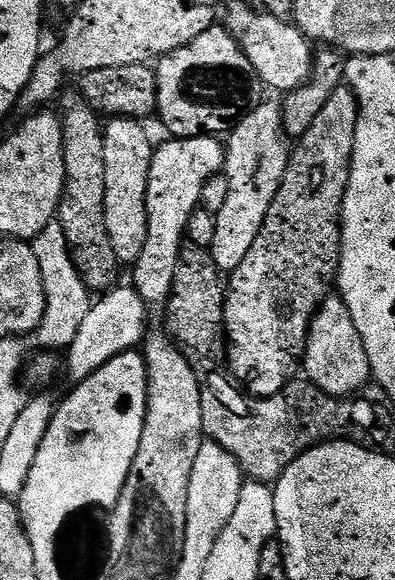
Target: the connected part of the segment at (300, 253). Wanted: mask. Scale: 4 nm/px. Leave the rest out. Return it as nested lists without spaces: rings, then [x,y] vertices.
[[[347,85],[339,86],[331,97],[327,97],[327,105],[319,109],[319,117],[311,121],[311,129],[307,129],[307,133],[296,140],[287,173],[283,173],[279,193],[275,193],[275,201],[271,201],[263,229],[259,229],[259,237],[255,237],[255,245],[251,245],[247,257],[243,257],[243,261],[239,261],[239,265],[228,276],[225,288],[228,370],[250,396],[268,399],[271,395],[278,395],[291,382],[293,370],[296,367],[298,370],[303,363],[309,324],[318,306],[325,302],[334,286],[341,264],[341,206],[353,164],[356,128],[355,93]]]

